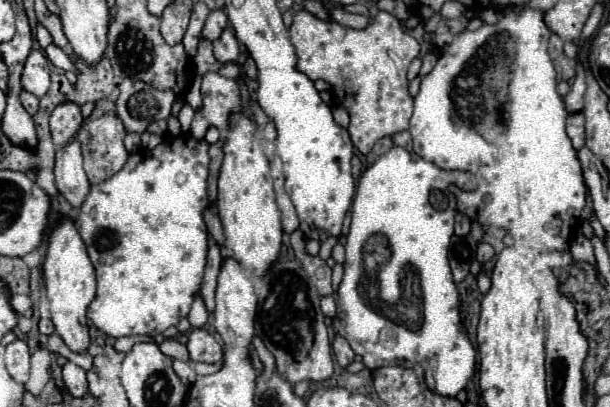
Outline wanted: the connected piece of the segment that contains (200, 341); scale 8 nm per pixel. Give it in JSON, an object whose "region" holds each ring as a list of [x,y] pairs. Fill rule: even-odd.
{"region":[[[190,330],[188,334],[188,352],[192,362],[222,362],[224,358],[224,346],[206,330]]]}

